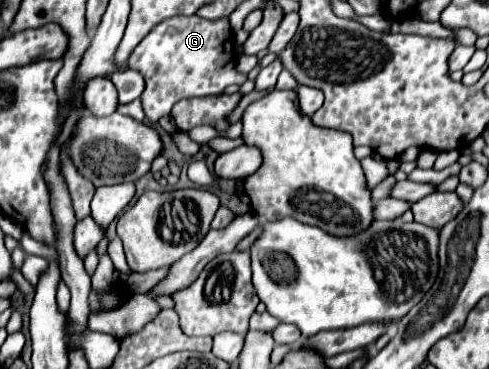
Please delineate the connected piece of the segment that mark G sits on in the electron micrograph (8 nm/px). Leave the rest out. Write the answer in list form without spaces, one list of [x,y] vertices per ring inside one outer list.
[[[174,16],[156,24],[146,38],[132,50],[128,58],[128,66],[138,70],[146,80],[146,90],[142,92],[142,108],[150,122],[158,122],[162,116],[168,116],[172,106],[182,98],[204,98],[204,96],[220,96],[226,86],[246,82],[246,74],[236,70],[236,60],[226,62],[226,42],[232,42],[232,30],[228,18],[204,20],[196,16]]]

